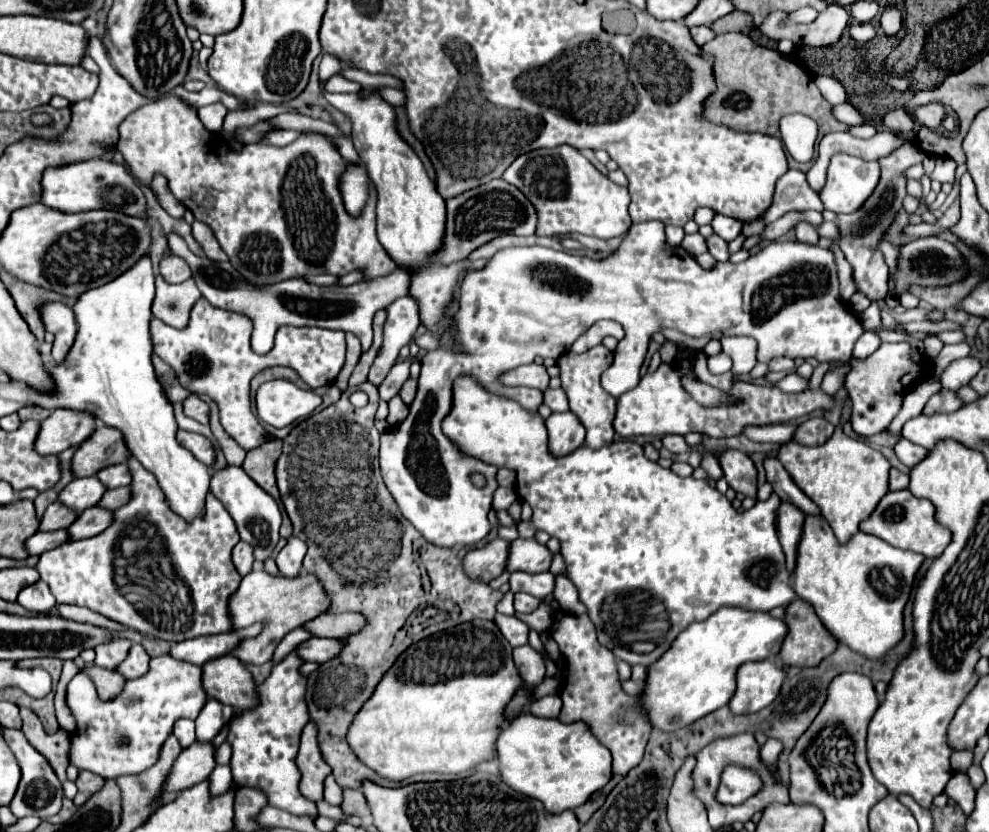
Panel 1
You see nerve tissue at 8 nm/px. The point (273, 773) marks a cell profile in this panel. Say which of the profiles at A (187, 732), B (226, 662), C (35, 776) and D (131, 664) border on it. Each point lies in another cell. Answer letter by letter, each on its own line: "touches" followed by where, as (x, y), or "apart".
A: apart
B: touches (252, 706)
C: apart
D: apart

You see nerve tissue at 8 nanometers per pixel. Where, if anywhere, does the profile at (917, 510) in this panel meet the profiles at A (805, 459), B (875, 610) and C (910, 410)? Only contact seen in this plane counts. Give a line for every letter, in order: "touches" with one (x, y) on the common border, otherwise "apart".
A: touches (872, 512)
B: touches (891, 544)
C: apart

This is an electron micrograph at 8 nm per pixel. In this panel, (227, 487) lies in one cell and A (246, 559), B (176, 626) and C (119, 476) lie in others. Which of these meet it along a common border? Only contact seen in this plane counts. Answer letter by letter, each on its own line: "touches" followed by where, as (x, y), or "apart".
A: touches (252, 550)
B: touches (227, 512)
C: apart

